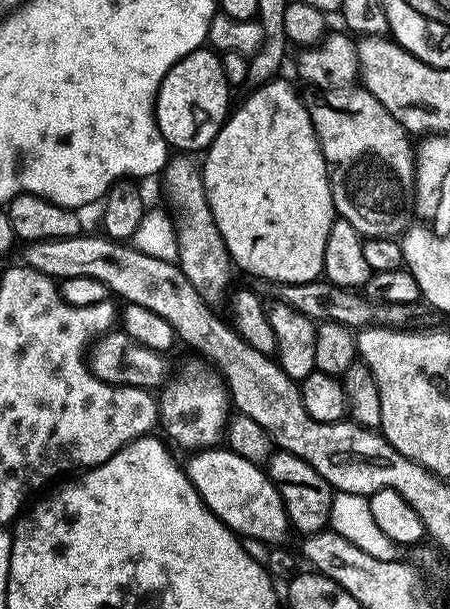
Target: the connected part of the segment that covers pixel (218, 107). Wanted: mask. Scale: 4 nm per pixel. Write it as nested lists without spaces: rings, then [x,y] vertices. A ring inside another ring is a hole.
[[[202,48],[183,56],[163,76],[155,104],[155,120],[163,140],[177,152],[204,152],[221,131],[221,125],[231,113],[231,87],[223,72],[221,54],[212,48]]]

